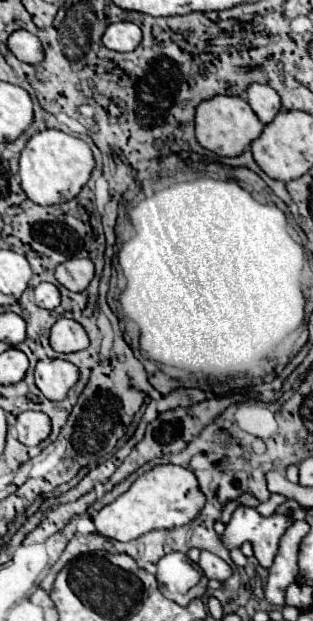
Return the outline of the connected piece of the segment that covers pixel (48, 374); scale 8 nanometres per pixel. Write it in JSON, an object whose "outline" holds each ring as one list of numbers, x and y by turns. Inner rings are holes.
{"outline":[[46,358,46,360,40,360,36,364,36,386,42,390,42,394,48,400,64,400,68,390,78,382,78,378,80,378,80,370,74,364,66,362,66,360,50,360,50,358]]}

